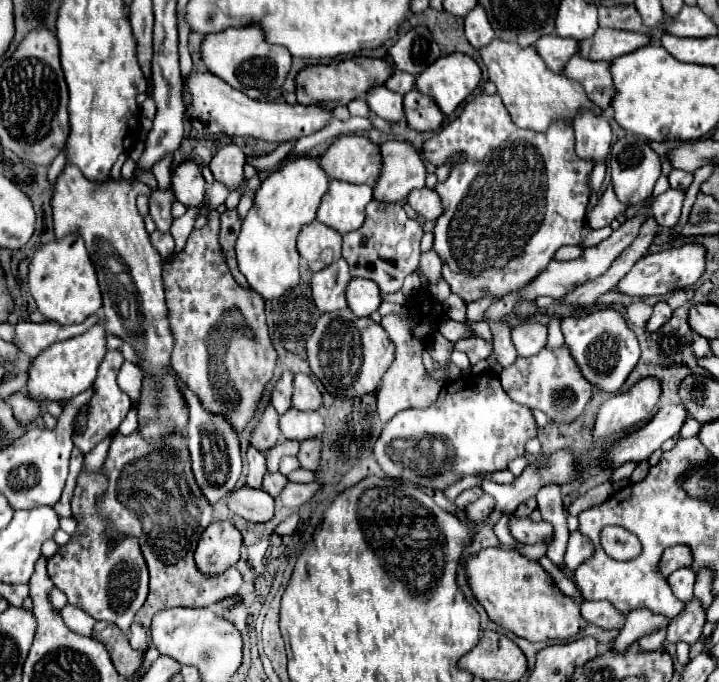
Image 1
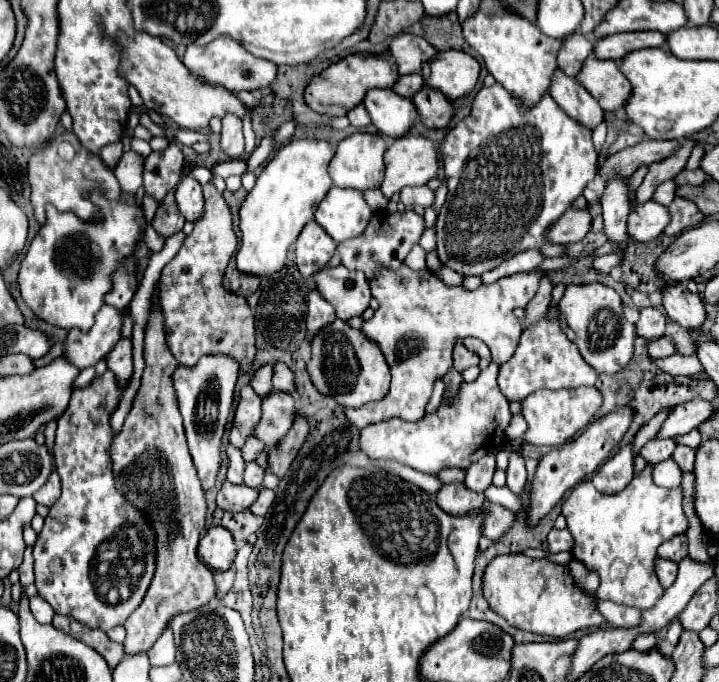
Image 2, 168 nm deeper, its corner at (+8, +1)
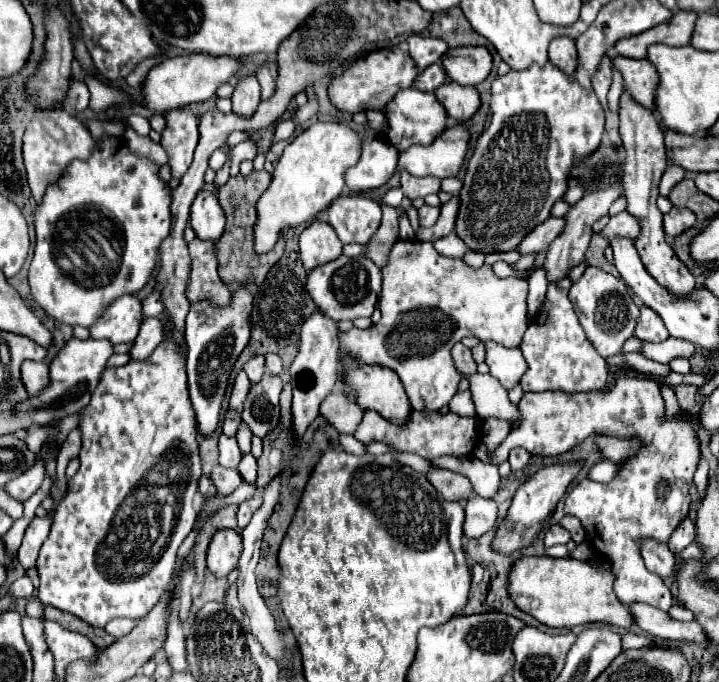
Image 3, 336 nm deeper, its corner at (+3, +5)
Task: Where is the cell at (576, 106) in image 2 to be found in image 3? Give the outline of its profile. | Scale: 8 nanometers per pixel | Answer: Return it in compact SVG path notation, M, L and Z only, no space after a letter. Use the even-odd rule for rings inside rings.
M561 36L557 40L551 40L549 44L549 60L559 66L565 74L573 76L575 68L577 68L577 48L575 48L575 40Z

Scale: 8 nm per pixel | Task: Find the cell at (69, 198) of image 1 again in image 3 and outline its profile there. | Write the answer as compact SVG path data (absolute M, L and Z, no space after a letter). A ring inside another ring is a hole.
M39 108L33 114L33 120L29 120L23 136L23 162L25 162L27 182L35 202L41 202L47 184L55 182L61 176L61 172L65 170L65 164L69 164L75 158L85 160L91 154L95 146L93 142L95 140L91 138L85 124L61 108Z

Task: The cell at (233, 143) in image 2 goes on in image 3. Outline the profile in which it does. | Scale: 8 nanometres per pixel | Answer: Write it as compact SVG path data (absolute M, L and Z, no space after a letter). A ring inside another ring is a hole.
M243 76L239 78L235 92L231 96L233 110L241 116L251 116L257 110L257 104L261 100L261 86L255 76Z

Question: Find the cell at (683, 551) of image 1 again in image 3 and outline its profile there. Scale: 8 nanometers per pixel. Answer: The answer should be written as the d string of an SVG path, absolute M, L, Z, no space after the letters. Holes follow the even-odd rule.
M687 516L687 518L677 526L677 530L673 532L673 536L669 538L667 546L669 546L669 550L671 550L673 554L677 554L677 552L681 552L683 548L687 548L693 540L695 540L695 524L693 524L693 520Z

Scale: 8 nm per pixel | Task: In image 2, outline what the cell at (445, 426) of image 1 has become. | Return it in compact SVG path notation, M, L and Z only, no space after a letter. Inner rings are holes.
M490 362L486 370L474 382L462 382L460 390L448 400L446 392L436 412L426 414L418 422L406 422L400 418L370 424L360 432L360 450L372 460L394 460L410 466L418 472L438 474L446 468L468 470L476 460L476 452L492 452L504 446L506 428L512 420L508 400L496 384L498 364Z

